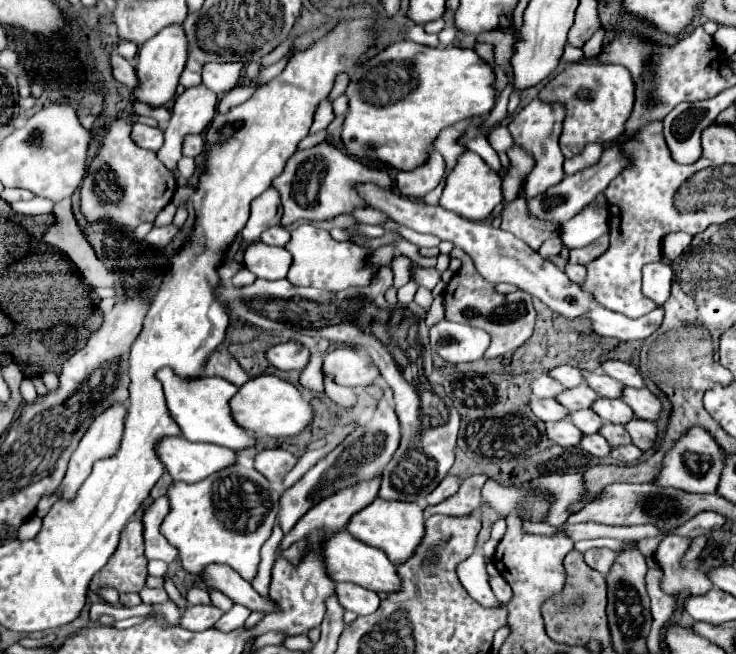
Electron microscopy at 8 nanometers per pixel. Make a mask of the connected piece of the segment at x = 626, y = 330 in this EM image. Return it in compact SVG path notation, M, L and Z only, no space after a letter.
M598 306L592 312L588 312L588 316L584 316L584 318L588 318L592 322L594 332L600 336L618 338L624 342L626 340L644 340L660 328L662 308L656 308L650 314L634 320L624 314L618 314L618 312L612 312L612 310Z

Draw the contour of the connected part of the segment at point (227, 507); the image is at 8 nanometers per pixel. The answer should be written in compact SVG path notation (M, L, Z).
M236 462L194 484L174 482L168 486L166 496L170 500L170 512L164 518L160 532L178 550L182 566L190 574L200 574L206 564L218 562L232 566L244 580L252 580L256 576L256 568L260 562L260 548L272 534L272 526L276 524L276 516L278 516L278 500L280 500L280 494L272 488L268 480L264 480L264 476L260 476L258 470L246 468Z

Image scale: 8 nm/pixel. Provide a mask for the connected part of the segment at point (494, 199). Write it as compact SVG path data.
M464 152L458 158L456 168L446 178L440 206L450 210L450 212L456 212L468 220L486 220L488 216L478 216L478 214L492 214L492 210L500 202L502 202L502 178L500 178L500 174L494 172L492 168L488 168L488 164L484 164L484 160L480 160L480 156L476 156L472 152Z

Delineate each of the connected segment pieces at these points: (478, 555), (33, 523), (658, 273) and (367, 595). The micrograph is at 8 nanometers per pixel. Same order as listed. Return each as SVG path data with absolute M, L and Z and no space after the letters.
M478 550L474 552L470 558L466 558L464 562L458 564L456 568L458 580L460 584L468 590L468 594L478 600L480 604L492 608L496 604L500 604L494 596L492 590L488 586L488 574L486 574L486 556Z
M34 514L28 522L24 522L24 524L20 526L20 530L16 532L16 536L18 536L18 538L22 538L22 540L28 540L28 538L36 536L36 534L40 532L40 528L42 528L42 518Z
M648 264L642 272L642 292L646 298L654 300L658 306L664 306L664 302L670 296L672 286L672 268L666 264Z
M350 582L336 584L336 596L338 596L338 602L342 604L344 610L350 610L358 616L374 614L380 606L380 598L376 592L360 588L360 586L350 584Z

